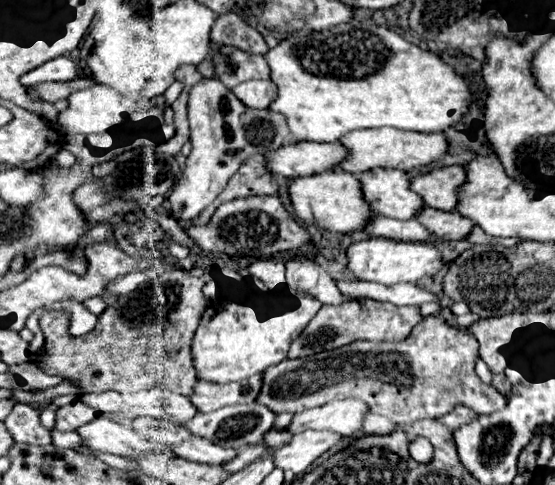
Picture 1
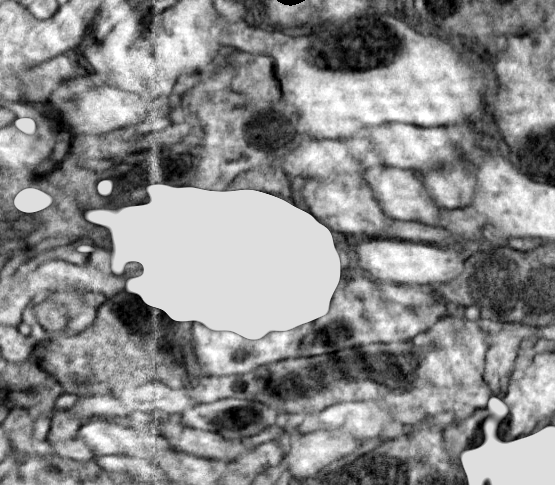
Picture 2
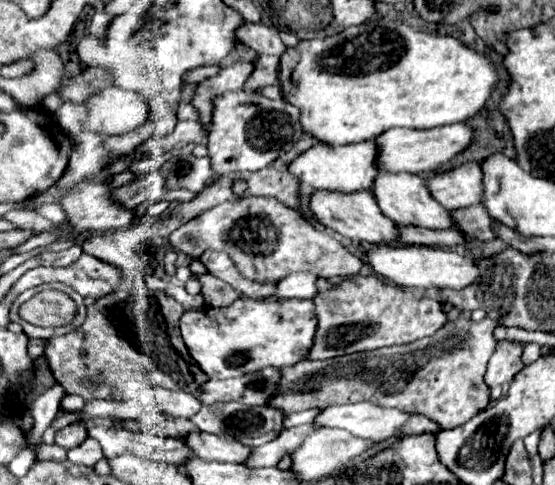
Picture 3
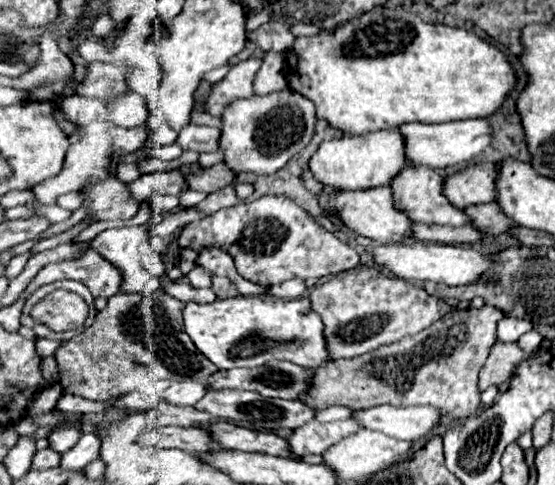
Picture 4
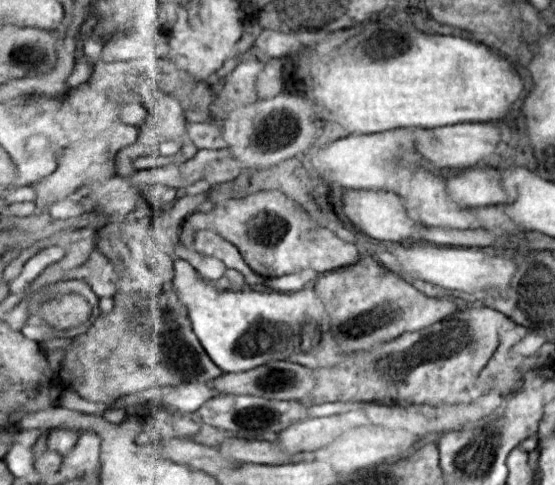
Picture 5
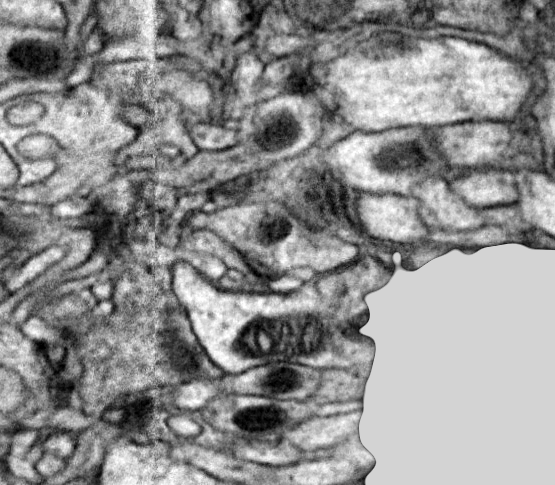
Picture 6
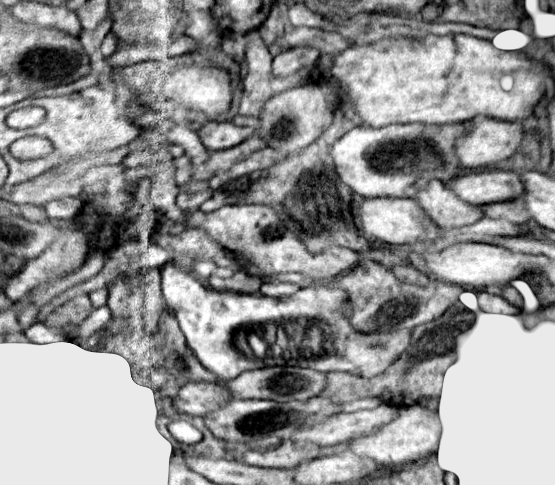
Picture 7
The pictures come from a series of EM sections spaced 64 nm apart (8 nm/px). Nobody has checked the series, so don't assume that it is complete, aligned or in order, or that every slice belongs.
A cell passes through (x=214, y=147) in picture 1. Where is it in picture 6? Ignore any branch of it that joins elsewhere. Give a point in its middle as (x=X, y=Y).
(x=283, y=127)

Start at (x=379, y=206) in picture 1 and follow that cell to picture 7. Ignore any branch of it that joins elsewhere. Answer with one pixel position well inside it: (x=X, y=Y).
(x=444, y=206)

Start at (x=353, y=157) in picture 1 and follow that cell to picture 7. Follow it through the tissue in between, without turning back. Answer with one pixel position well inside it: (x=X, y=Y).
(x=493, y=142)

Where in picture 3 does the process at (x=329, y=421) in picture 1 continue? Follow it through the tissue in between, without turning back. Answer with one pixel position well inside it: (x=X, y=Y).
(x=366, y=420)

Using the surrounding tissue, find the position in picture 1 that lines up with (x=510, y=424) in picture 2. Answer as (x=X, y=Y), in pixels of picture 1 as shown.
(x=517, y=434)

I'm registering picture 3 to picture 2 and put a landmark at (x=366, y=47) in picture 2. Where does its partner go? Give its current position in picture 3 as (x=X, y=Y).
(x=365, y=53)

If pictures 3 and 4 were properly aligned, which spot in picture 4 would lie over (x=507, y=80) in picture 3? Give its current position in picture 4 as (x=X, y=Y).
(x=512, y=78)

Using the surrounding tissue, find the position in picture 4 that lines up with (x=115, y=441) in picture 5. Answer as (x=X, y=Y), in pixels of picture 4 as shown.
(x=117, y=437)

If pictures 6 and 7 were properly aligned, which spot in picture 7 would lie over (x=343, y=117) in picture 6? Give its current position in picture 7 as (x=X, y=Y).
(x=344, y=112)

